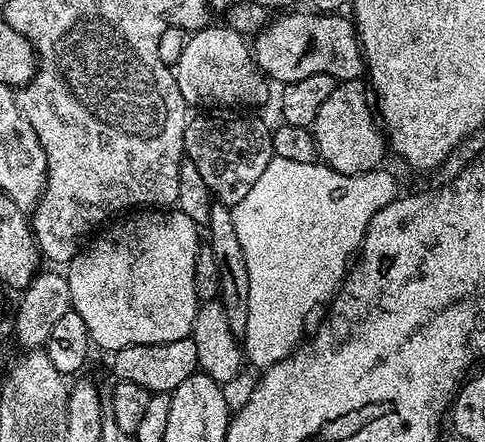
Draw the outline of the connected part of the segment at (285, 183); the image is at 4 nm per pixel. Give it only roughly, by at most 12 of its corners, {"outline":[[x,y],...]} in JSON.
{"outline":[[275,157],[232,208],[265,369],[346,278],[393,173]]}

